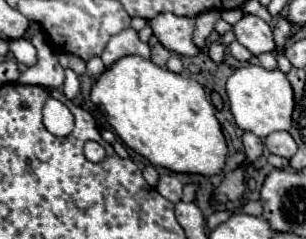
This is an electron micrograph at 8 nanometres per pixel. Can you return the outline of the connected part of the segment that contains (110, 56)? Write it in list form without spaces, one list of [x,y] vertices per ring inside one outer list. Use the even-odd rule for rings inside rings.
[[[125,29],[123,33],[117,33],[115,37],[109,39],[107,49],[101,55],[105,69],[109,69],[117,59],[121,59],[125,55],[139,55],[143,59],[149,57],[149,45],[139,41],[135,29]]]

